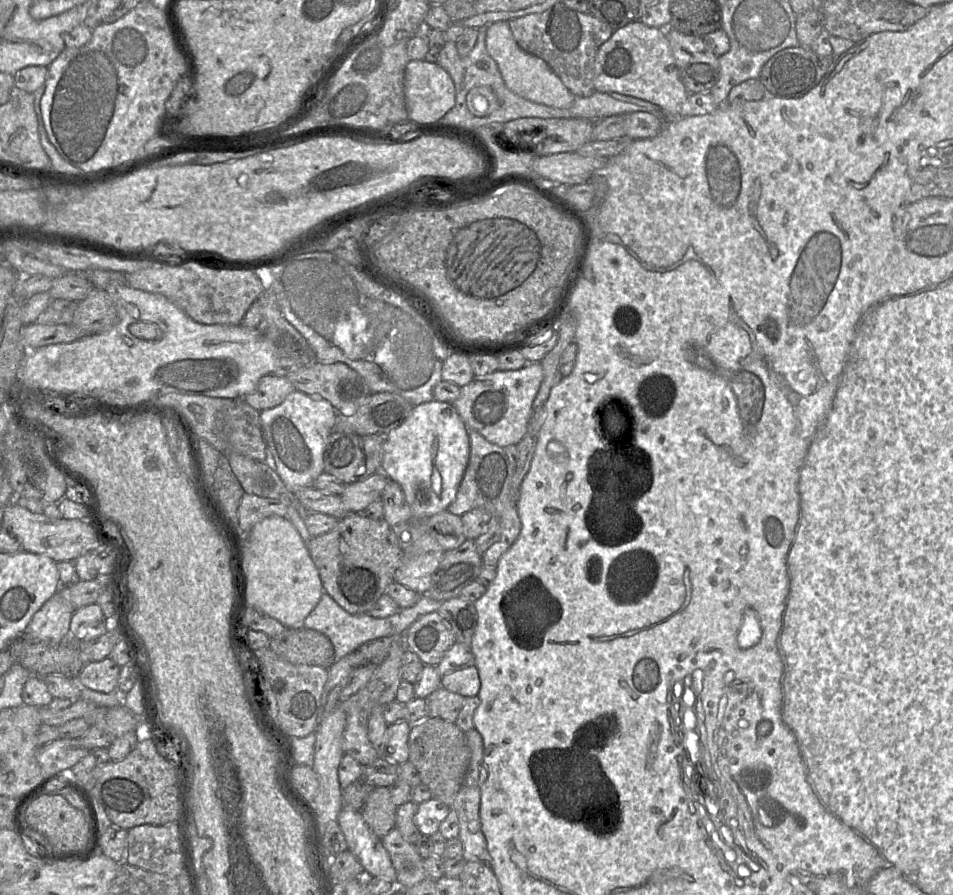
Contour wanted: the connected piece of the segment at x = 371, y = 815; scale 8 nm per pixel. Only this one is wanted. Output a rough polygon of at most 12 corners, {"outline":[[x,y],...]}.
{"outline":[[375,787],[361,813],[383,838],[396,827],[389,787]]}

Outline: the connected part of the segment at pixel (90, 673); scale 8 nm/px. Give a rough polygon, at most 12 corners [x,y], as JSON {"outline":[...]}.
{"outline":[[106,657],[86,663],[76,682],[108,694],[117,689],[119,665]]}

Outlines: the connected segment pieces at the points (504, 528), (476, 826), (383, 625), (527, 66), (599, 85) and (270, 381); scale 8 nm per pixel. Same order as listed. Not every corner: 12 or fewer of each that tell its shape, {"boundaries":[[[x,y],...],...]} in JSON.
{"boundaries":[[[469,430],[470,456],[458,516],[484,509],[500,538],[482,556],[497,567],[521,531],[504,448]],[[465,733],[471,760],[452,808],[466,862],[492,868],[480,820],[481,734]],[[323,592],[303,627],[326,635],[335,661],[362,644],[404,635],[442,603],[421,596],[388,618],[348,613]],[[508,21],[486,28],[486,50],[513,93],[568,108],[573,95]],[[665,29],[614,31],[593,63],[598,92],[682,118],[689,96]],[[263,376],[242,399],[262,411],[278,406],[294,390],[287,377]]]}

